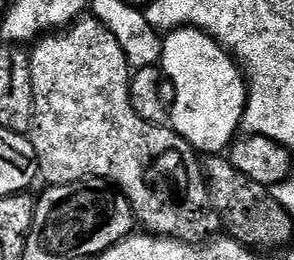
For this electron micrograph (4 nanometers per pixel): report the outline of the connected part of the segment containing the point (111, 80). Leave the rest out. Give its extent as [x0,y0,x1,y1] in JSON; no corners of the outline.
[27,16,222,244]

